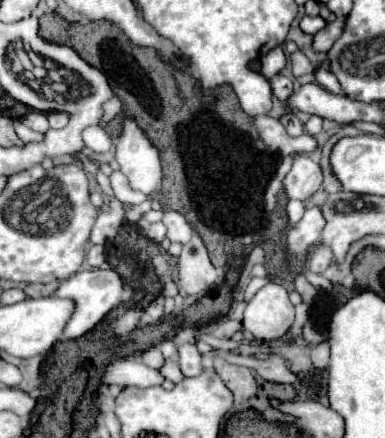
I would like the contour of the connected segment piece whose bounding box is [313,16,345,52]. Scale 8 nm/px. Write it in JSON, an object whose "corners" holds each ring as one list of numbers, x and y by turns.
{"corners":[[339,16,335,22,327,24,323,30,319,30,319,32,313,36,313,50,315,50,315,52,327,52,327,50,333,46,333,42,337,40,337,36,341,34,343,24,345,24,345,18]]}

